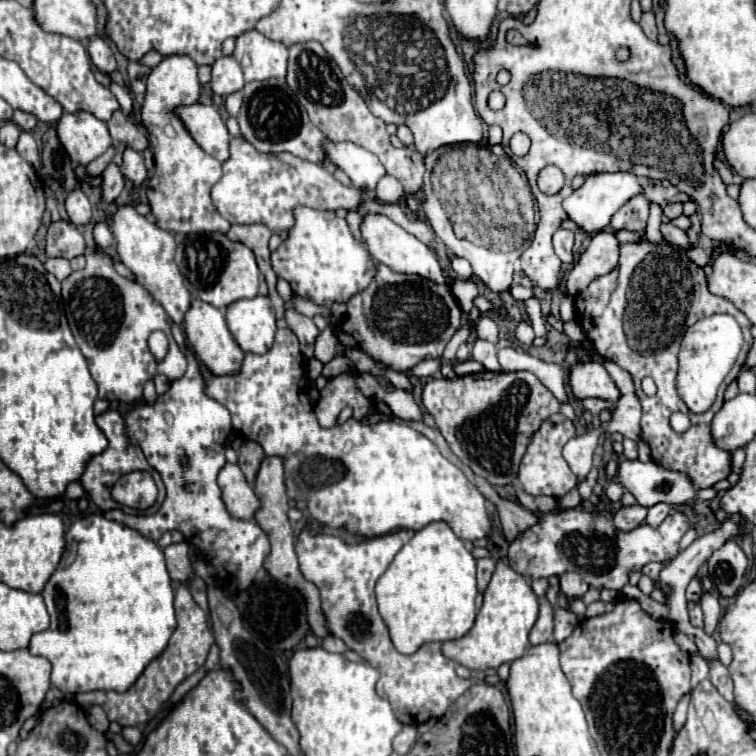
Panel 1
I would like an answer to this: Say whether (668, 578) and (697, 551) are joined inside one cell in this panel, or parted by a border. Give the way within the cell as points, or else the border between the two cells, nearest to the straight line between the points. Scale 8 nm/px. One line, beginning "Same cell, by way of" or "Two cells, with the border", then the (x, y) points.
Same cell, by way of (679, 563)

